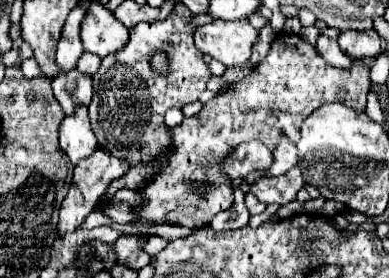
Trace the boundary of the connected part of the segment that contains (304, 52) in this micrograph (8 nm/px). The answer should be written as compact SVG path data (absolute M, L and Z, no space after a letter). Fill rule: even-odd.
M281 35L281 41L273 41L269 55L243 81L233 85L235 89L225 89L207 101L199 115L185 117L181 125L171 129L169 163L143 189L145 205L139 209L143 219L185 227L209 225L219 211L229 209L233 203L233 183L219 171L223 157L239 143L253 139L267 143L273 151L281 133L297 143L301 123L311 111L331 101L365 111L371 79L363 61L355 61L351 71L335 69L303 37L293 35L293 41L289 41L289 35Z

